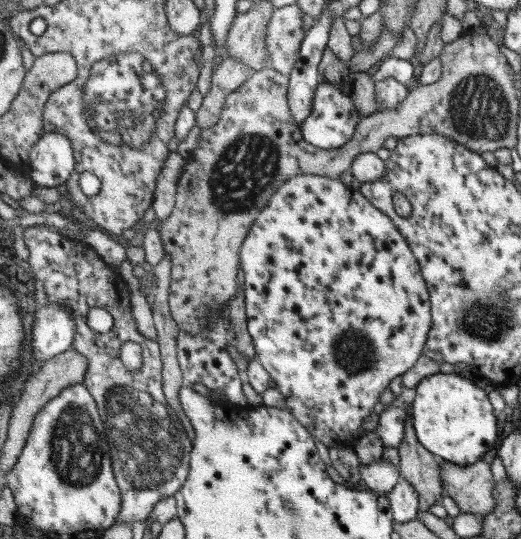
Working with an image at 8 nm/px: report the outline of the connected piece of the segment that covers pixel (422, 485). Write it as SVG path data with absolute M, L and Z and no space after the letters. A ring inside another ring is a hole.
M408 401L406 434L398 449L400 478L412 485L412 489L418 493L417 511L428 512L430 505L436 504L443 495L441 473L439 473L438 459L424 449L415 437L409 419L411 417L409 415L410 403Z

